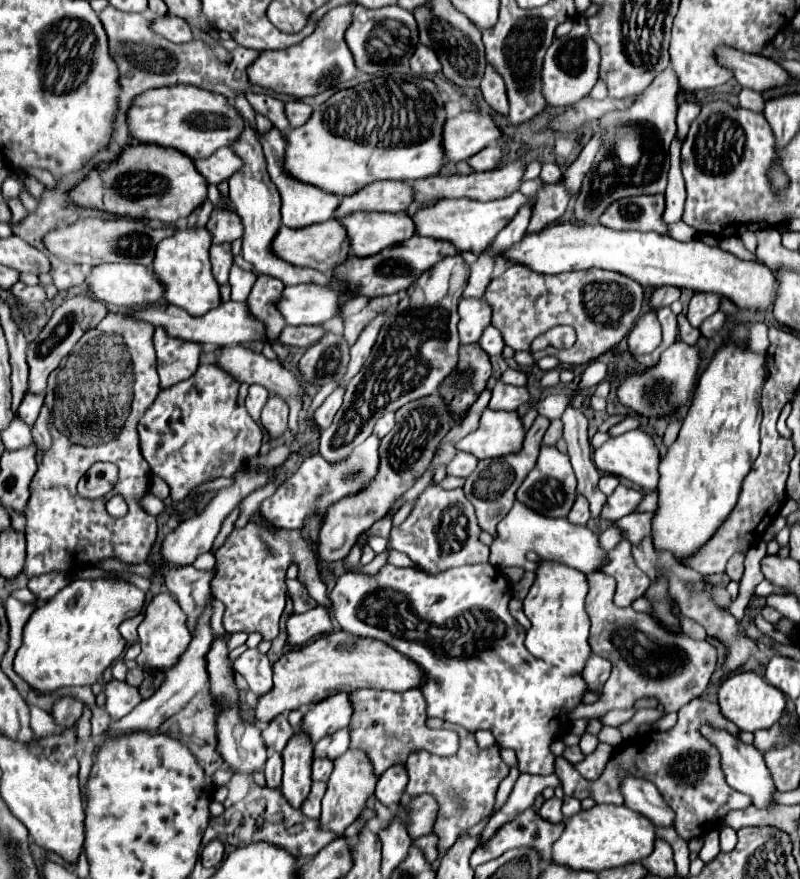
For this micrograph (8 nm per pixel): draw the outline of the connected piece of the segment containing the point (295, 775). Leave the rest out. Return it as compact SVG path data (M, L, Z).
M294 734L290 738L288 748L282 752L284 760L284 776L282 776L282 794L288 800L288 804L296 810L302 808L302 802L310 794L310 764L312 764L312 748L310 740L302 734Z

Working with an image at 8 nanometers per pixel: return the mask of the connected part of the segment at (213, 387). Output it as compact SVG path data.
M200 364L190 378L160 390L154 404L142 416L138 424L140 452L152 472L170 486L174 502L188 496L202 482L234 476L246 458L258 454L262 430L246 408L236 404L238 388L240 382L224 370L214 364Z

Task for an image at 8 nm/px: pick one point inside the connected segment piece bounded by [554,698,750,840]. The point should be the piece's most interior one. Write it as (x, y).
(685, 766)

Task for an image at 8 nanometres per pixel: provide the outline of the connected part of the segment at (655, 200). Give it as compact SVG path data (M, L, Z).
M664 194L654 196L634 196L618 200L602 216L600 224L614 230L638 230L638 232L658 232L662 236L670 234L668 224L662 220L666 208Z

